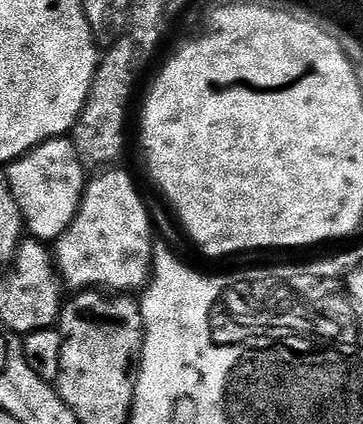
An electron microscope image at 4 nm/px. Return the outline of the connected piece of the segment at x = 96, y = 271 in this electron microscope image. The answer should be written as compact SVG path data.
M104 169L87 180L84 188L84 196L77 209L76 216L66 229L66 233L59 235L54 241L54 258L56 260L56 269L60 272L60 278L63 286L69 292L87 291L89 289L99 289L105 293L136 293L147 284L152 270L152 252L154 250L154 242L152 243L152 219L148 216L148 207L144 204L142 196L136 192L136 183L124 171L112 171L116 169Z

